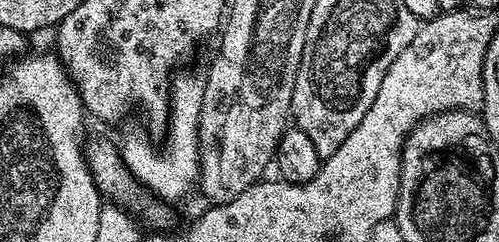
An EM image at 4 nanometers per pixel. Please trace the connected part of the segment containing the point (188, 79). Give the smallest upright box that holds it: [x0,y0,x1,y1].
[120,71,205,201]

